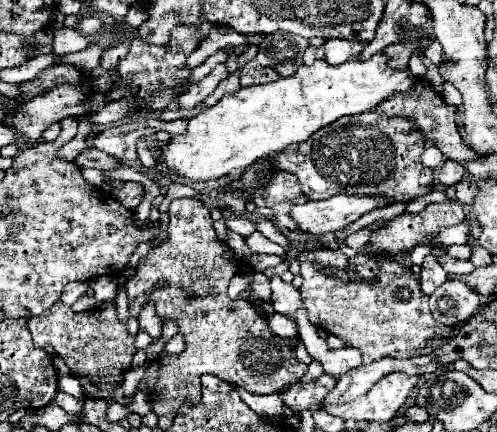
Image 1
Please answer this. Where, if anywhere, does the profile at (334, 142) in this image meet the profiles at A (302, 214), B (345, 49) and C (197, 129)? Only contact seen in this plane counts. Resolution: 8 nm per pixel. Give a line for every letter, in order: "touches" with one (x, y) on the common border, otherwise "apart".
A: touches (354, 195)
B: apart
C: touches (319, 130)

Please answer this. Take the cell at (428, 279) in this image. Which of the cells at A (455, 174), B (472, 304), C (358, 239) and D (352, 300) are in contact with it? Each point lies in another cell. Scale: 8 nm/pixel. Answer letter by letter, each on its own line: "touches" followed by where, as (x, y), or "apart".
A: apart
B: touches (438, 285)
C: apart
D: touches (420, 288)

